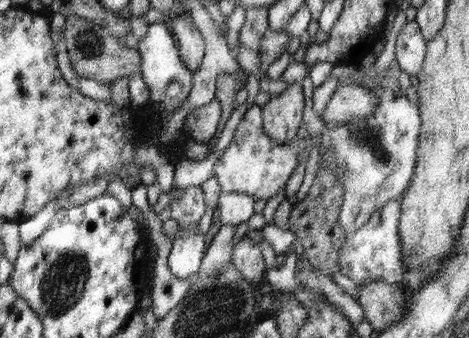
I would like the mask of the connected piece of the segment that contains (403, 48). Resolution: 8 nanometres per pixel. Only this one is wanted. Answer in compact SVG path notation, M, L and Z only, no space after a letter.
M407 21L395 41L395 56L400 69L415 78L426 57L426 39L416 21Z

